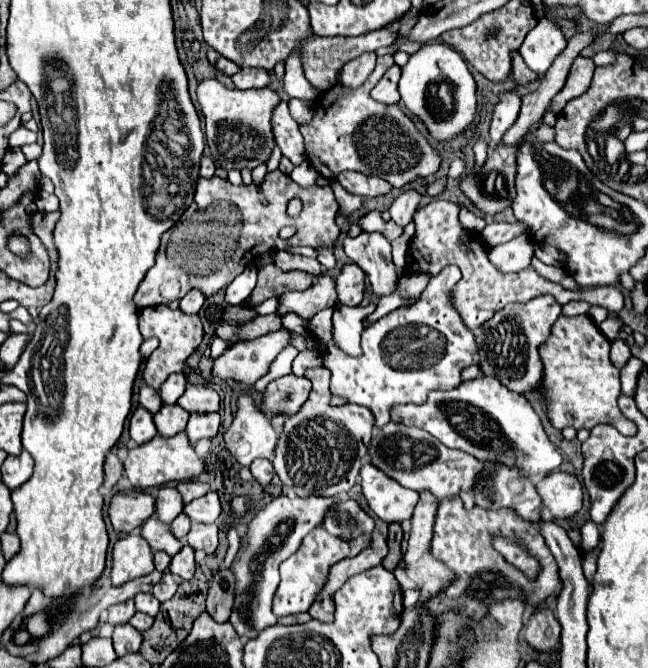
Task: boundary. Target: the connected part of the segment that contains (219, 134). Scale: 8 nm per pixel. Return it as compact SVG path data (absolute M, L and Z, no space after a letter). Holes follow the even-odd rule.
M204 79L198 89L198 103L200 113L204 115L206 123L206 141L212 153L212 159L216 165L224 169L244 169L244 167L256 167L264 161L268 161L274 137L270 127L270 113L274 105L280 101L280 97L270 89L228 89L218 79ZM262 135L262 141L260 141ZM262 143L262 147L260 147Z

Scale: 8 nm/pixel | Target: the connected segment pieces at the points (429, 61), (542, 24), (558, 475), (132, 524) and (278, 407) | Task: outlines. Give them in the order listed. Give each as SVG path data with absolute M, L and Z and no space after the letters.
M426 43L410 55L410 61L402 67L398 89L404 107L426 125L438 143L452 143L474 123L478 109L476 81L462 55L444 43Z
M540 17L538 25L526 35L518 53L524 57L526 65L542 77L564 49L566 37L560 25L548 17Z
M552 471L536 485L536 491L542 497L542 505L554 517L572 517L582 507L582 485L572 473Z
M144 491L116 493L108 505L108 517L118 533L130 533L154 513L154 497Z
M294 373L284 375L280 379L274 379L268 383L262 401L260 401L260 411L264 415L294 415L300 411L300 407L306 403L310 395L310 379L308 377L298 377Z

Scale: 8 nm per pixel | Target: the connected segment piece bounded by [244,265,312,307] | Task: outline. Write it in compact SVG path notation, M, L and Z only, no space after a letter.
M264 265L258 269L258 283L244 305L256 307L270 297L280 297L286 291L304 291L310 285L312 275L304 271L280 271L276 265Z

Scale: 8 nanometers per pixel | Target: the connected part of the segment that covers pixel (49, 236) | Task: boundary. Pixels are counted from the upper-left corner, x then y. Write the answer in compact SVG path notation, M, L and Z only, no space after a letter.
M54 211L54 213L34 213L32 215L32 227L36 231L36 235L46 241L46 247L50 251L50 255L58 255L56 247L54 247L54 227L56 227L56 221L60 219L60 211Z

